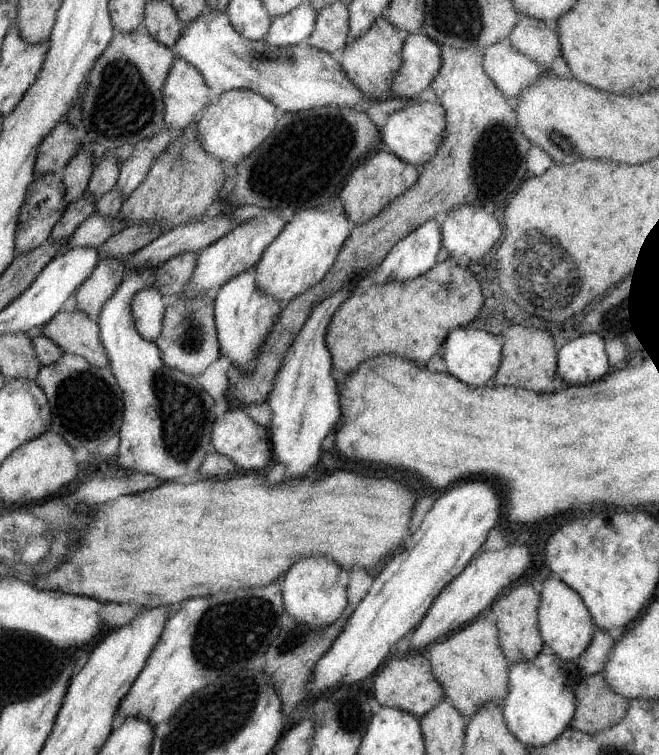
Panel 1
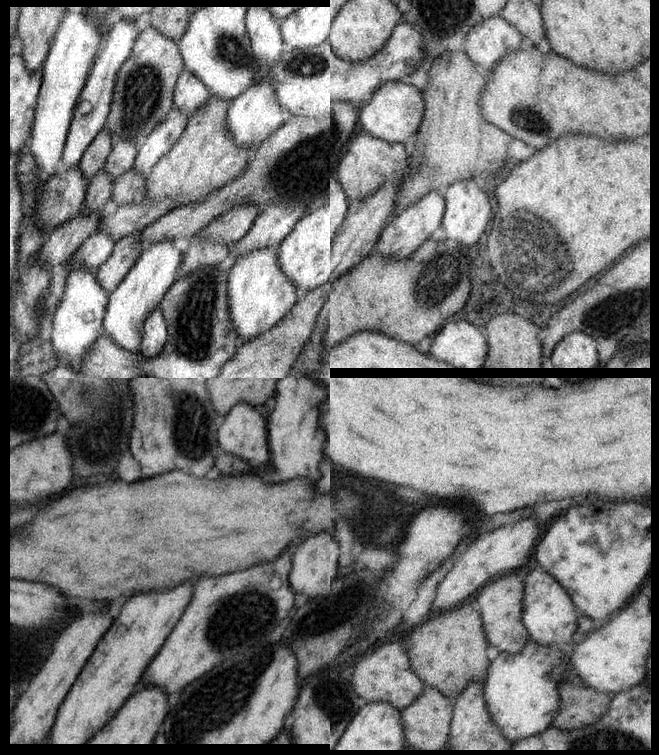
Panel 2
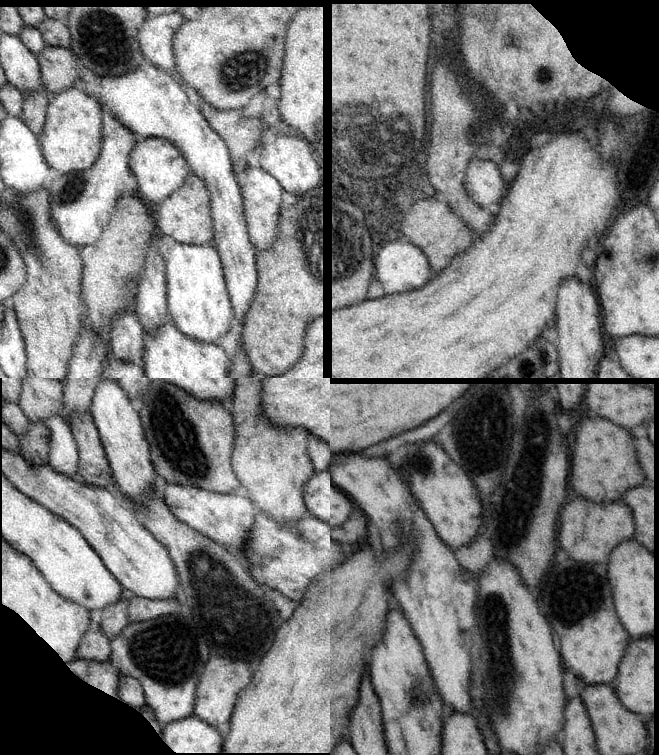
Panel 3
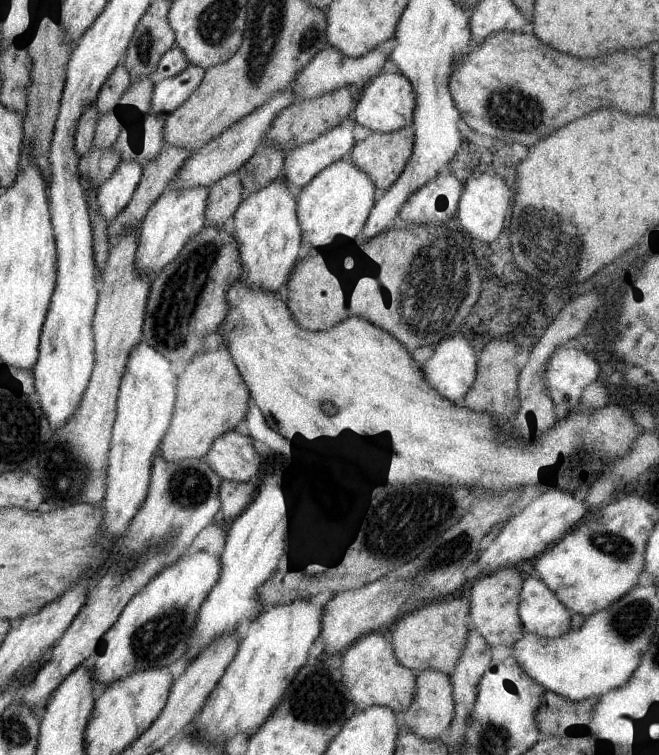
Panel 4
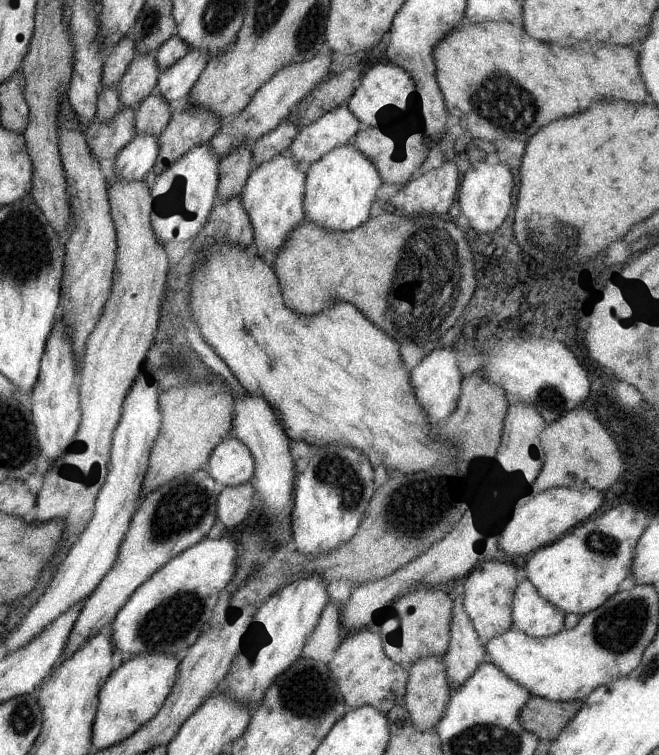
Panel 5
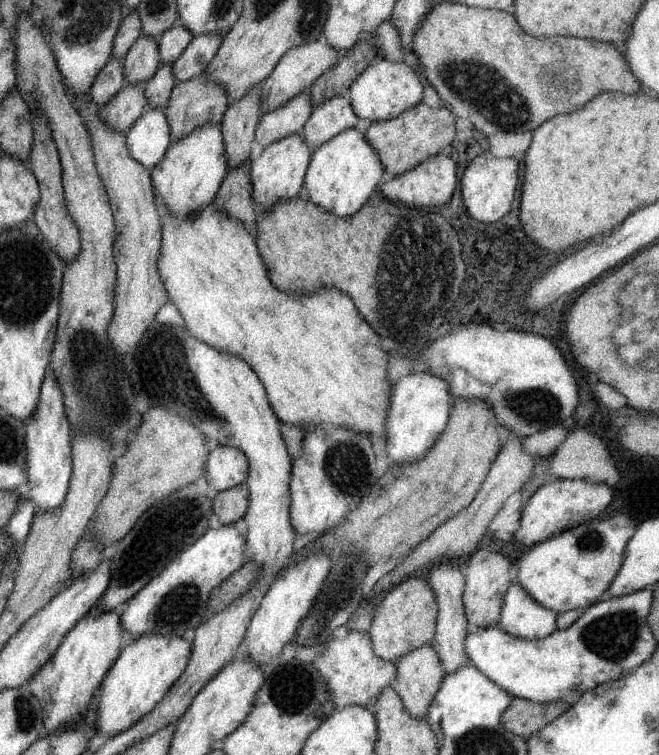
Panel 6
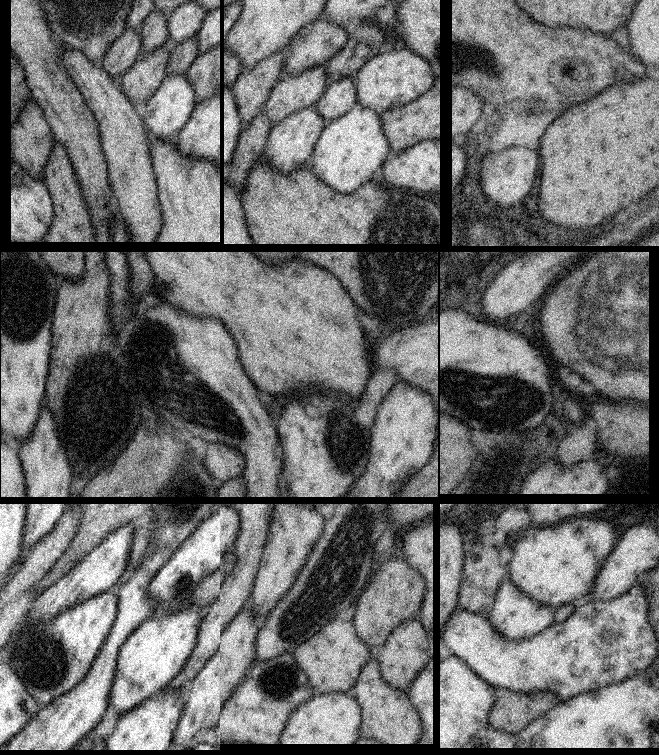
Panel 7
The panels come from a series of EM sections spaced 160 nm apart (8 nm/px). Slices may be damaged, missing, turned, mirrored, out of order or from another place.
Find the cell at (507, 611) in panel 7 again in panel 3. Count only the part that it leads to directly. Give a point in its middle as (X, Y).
(649, 359)

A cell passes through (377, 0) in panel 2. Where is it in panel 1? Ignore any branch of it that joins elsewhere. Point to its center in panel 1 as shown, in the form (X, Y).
(371, 61)

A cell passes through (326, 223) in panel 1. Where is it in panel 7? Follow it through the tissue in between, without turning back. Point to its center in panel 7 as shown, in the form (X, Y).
(350, 149)

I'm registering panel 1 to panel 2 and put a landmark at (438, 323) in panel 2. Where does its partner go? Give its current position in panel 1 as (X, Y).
(447, 333)

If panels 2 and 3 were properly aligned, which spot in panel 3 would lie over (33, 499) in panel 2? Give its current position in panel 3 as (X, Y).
(242, 696)

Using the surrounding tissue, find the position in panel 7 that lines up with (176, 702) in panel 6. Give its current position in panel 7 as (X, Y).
(175, 696)

